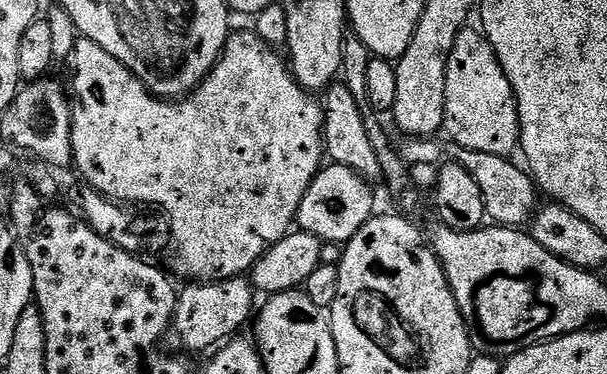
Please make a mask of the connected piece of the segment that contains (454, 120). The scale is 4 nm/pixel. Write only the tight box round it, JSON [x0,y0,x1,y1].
[444,29,521,156]

